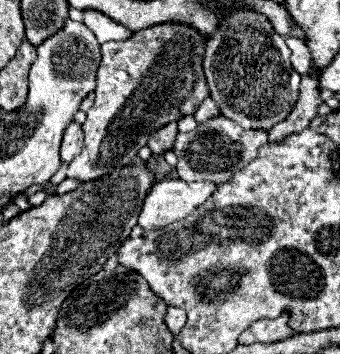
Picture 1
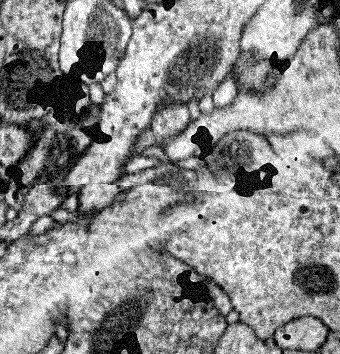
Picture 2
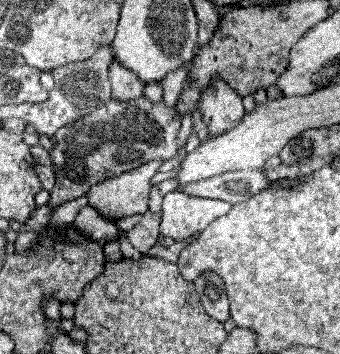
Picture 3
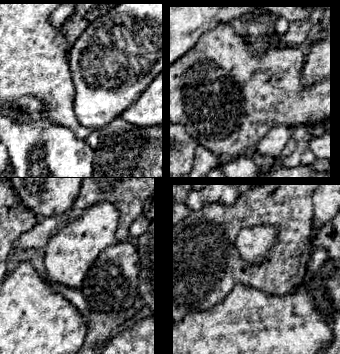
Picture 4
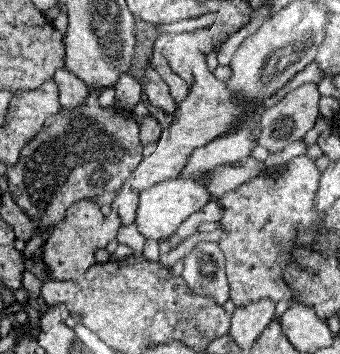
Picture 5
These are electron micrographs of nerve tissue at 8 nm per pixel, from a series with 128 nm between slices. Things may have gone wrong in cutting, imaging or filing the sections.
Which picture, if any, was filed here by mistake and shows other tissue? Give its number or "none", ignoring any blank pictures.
4

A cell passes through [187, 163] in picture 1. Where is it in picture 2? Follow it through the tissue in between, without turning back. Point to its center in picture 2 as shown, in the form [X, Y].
[240, 153]

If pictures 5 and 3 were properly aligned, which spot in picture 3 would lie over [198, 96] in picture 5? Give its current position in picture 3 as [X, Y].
[232, 115]

